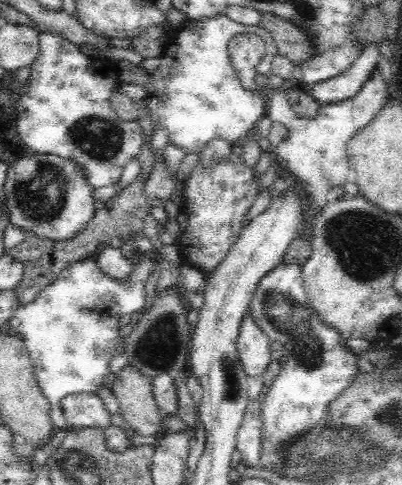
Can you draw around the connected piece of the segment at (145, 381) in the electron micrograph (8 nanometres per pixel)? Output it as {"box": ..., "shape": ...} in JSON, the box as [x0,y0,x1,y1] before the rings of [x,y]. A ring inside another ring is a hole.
{"box":[109,365,163,435],"shape":[[[127,365],[109,381],[110,389],[119,402],[120,416],[137,435],[161,435],[163,417],[154,400],[151,380],[150,376]]]}

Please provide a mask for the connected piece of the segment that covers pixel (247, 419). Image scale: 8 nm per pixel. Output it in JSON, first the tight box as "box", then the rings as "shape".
{"box":[236,400,261,468],"shape":[[[250,400],[240,428],[237,430],[236,449],[240,452],[241,468],[260,466],[261,455],[261,404]]]}

